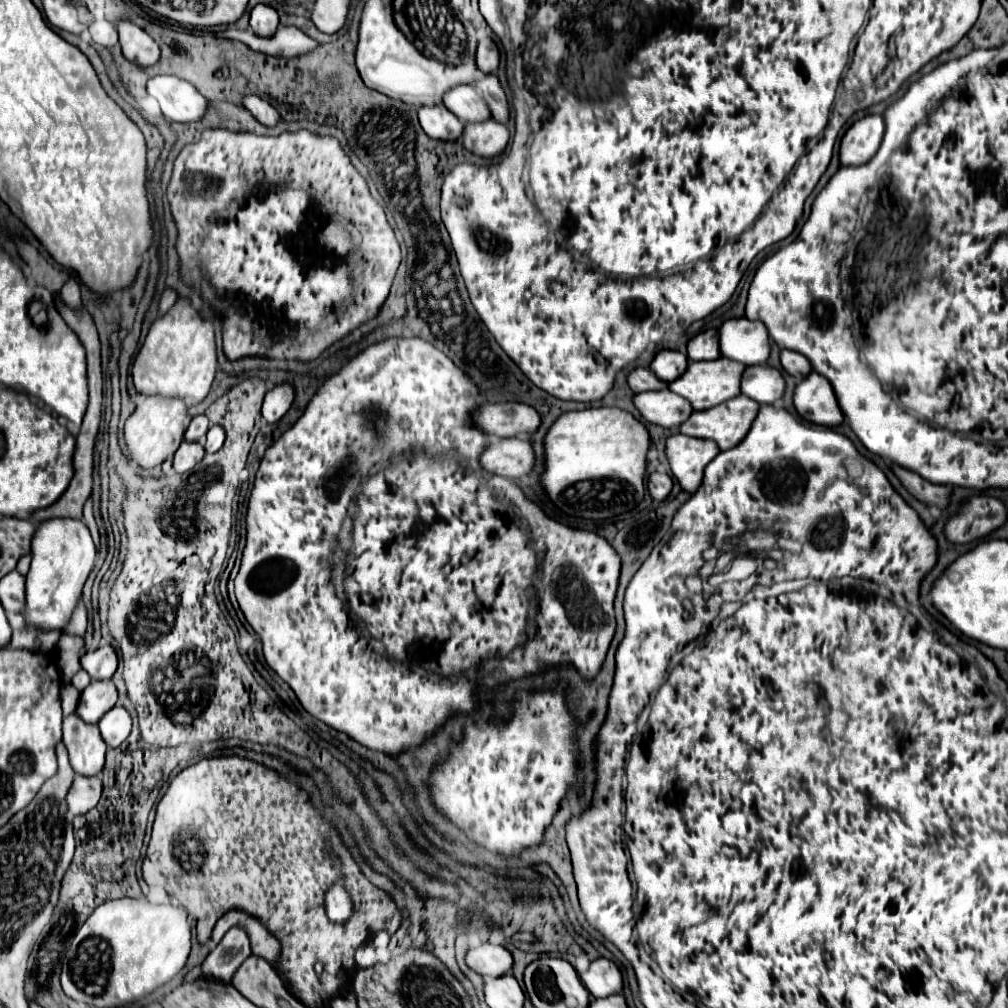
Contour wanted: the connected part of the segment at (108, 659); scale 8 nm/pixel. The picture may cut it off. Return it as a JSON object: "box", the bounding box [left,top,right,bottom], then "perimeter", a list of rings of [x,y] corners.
{"box":[81,646,117,680],"perimeter":[[[103,646],[95,652],[85,652],[81,666],[93,680],[109,680],[117,670],[117,652],[111,646]]]}

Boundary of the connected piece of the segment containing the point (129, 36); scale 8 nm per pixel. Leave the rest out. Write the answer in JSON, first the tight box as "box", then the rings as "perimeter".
{"box":[117,20,161,68],"perimeter":[[[121,20],[117,24],[117,30],[119,30],[119,44],[129,62],[143,66],[143,68],[159,62],[161,50],[157,42],[143,28],[135,26],[129,20]]]}

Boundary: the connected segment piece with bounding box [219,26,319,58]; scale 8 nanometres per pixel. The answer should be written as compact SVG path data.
M279 26L277 34L271 38L261 38L261 36L255 36L253 32L245 32L245 30L237 30L237 28L227 28L227 30L219 32L219 36L229 38L229 40L239 40L255 52L281 56L281 58L305 56L319 46L319 42L315 42L313 38L309 38L295 26Z

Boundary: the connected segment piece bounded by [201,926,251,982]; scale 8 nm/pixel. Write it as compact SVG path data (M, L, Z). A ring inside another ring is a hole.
M233 926L223 940L209 952L205 958L203 974L211 976L219 982L229 982L235 970L251 956L251 946L249 946L249 936L245 928Z

